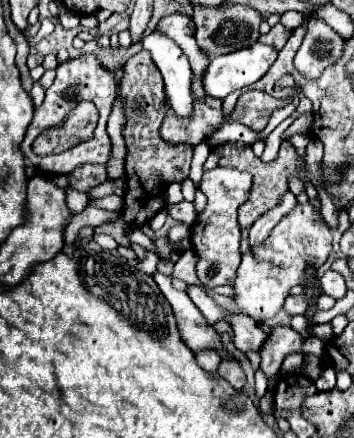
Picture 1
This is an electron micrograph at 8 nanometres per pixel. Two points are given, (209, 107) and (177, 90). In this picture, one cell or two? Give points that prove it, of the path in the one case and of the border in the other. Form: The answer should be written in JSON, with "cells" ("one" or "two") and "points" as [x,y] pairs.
{"cells":"two","points":[[166,100],[169,102],[170,108],[176,113],[177,117],[187,118],[188,116],[190,116],[193,110],[193,95]]}

